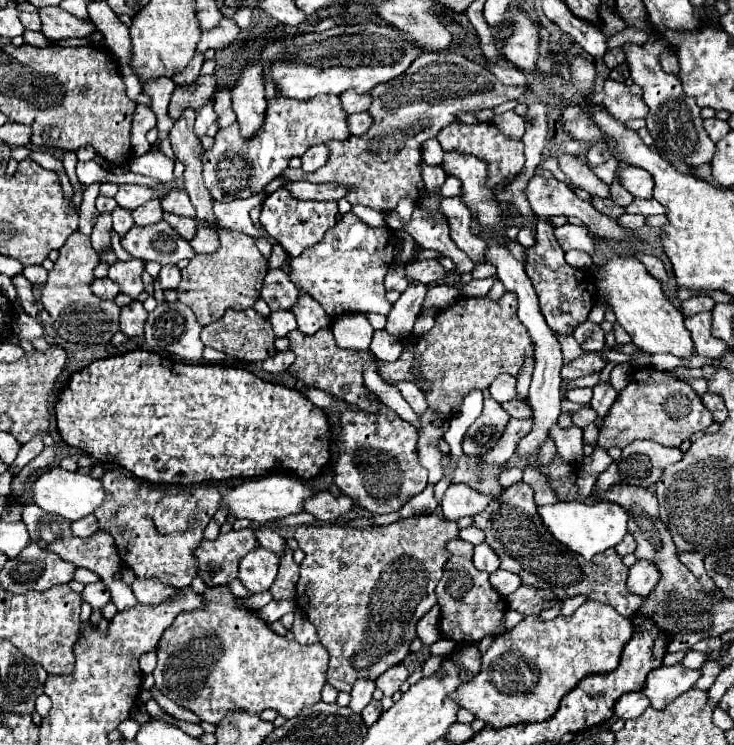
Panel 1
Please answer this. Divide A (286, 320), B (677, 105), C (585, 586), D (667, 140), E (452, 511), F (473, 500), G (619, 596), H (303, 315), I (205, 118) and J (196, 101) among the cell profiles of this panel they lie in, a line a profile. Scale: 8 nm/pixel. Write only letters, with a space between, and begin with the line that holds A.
A
B D
C G
E F
H
I
J

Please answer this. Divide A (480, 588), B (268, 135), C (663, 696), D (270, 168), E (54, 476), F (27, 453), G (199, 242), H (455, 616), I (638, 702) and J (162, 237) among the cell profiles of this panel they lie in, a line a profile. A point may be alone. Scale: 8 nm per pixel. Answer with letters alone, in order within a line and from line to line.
A H
B D
C
E
F
G
I
J

